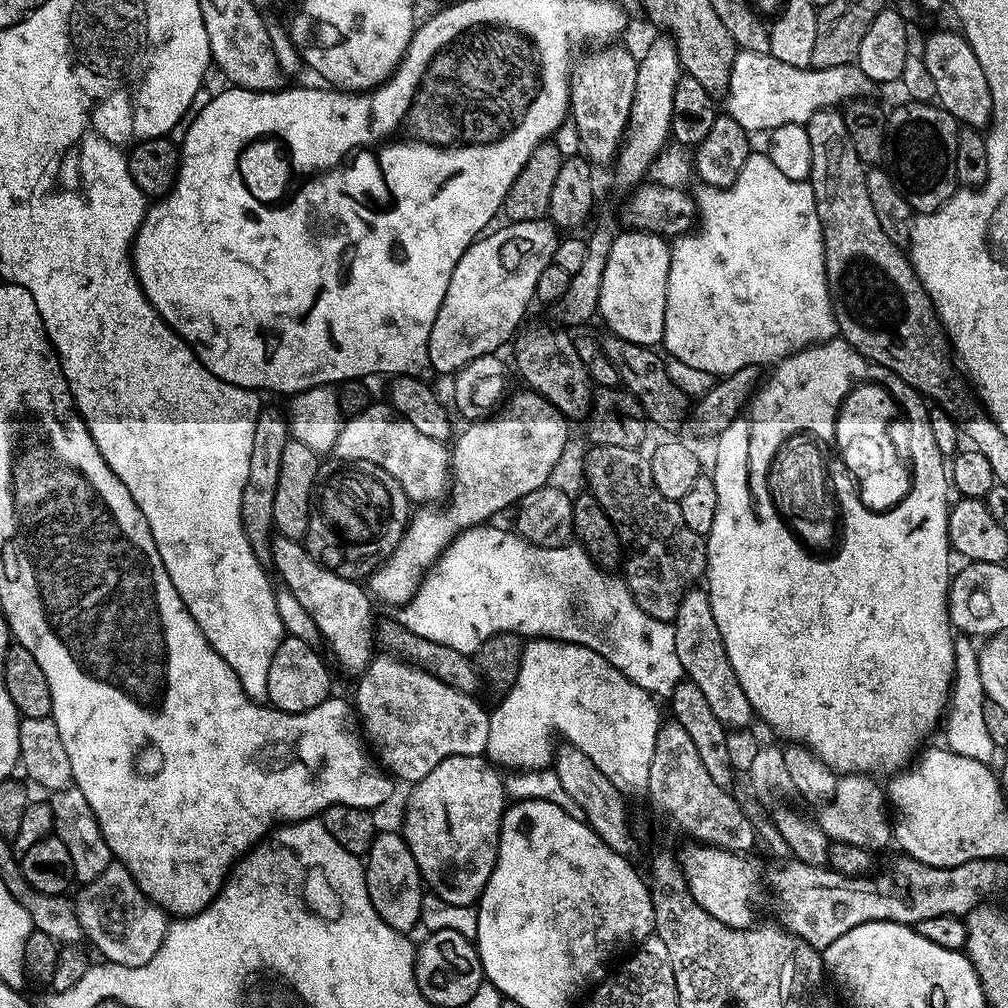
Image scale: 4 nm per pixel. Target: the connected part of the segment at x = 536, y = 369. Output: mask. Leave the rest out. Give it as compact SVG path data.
M532 328L522 336L515 341L516 368L528 383L525 385L531 391L545 396L563 416L587 417L588 409L592 407L594 385L586 366L582 366L582 358L578 358L574 350L573 337L564 332L551 332L548 328Z

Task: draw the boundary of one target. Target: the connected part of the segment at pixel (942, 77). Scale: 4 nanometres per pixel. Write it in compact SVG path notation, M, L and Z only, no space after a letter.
M956 30L936 32L925 42L922 55L926 70L930 70L930 78L934 78L936 100L940 107L945 108L961 125L983 129L992 119L990 82L986 82L982 62L978 62L978 54L974 54L968 39Z

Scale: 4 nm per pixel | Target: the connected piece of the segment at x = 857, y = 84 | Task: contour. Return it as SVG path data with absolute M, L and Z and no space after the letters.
M740 50L737 51L728 75L728 86L722 96L724 99L724 104L722 100L722 108L730 119L738 122L738 126L744 128L745 132L769 134L780 126L786 126L787 123L807 125L810 117L818 110L844 106L849 101L867 97L869 95L867 92L873 91L873 88L872 80L866 78L866 74L862 74L862 70L855 63L834 66L833 68L798 68L786 66L786 62L778 62L778 58L774 58L767 52Z

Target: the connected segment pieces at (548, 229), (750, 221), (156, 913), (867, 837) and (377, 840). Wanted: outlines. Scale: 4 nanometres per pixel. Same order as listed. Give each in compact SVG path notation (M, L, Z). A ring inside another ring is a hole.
M547 218L514 220L505 225L505 228L500 228L497 232L489 231L477 238L468 247L466 254L458 258L458 266L454 266L454 274L450 274L446 298L442 298L442 306L438 306L438 318L434 318L434 326L430 330L428 367L433 373L436 371L455 374L474 358L499 353L499 348L517 335L516 327L523 322L528 307L533 307L536 299L534 286L538 286L538 277L542 270L546 270L546 266L552 263L554 250L562 239L561 233Z
M756 150L749 151L746 162L742 166L742 170L738 174L738 178L734 181L729 188L710 188L707 186L697 187L697 192L694 192L694 199L696 201L696 210L698 213L698 229L693 230L683 236L675 237L671 241L670 252L670 268L669 268L669 282L666 286L666 310L665 310L665 330L664 338L662 341L662 348L671 359L678 362L686 362L686 366L695 366L698 370L706 370L714 378L721 376L729 376L738 370L742 370L746 366L775 366L780 361L785 360L788 356L793 356L795 352L801 352L803 348L810 347L811 344L818 344L825 340L831 340L834 336L834 317L832 315L832 300L828 296L828 279L824 273L824 239L822 238L822 226L818 222L818 214L816 213L816 199L814 198L814 190L808 180L791 181L786 178L782 171L774 166L774 162L763 151L756 152Z
M112 863L98 874L98 878L94 878L94 882L83 885L79 890L81 892L74 896L74 903L81 930L87 942L89 940L104 955L101 957L107 963L142 966L158 954L166 938L169 917L163 908L149 900L123 864Z
M844 774L837 779L836 793L819 809L818 825L829 841L850 842L850 846L862 846L873 854L879 853L879 848L893 843L890 805L886 792L872 780L875 779L868 774Z
M381 831L373 838L370 850L366 853L364 877L370 902L374 910L378 910L386 926L394 926L394 930L408 934L411 933L412 927L417 927L421 923L420 911L426 892L422 887L422 879L414 855L407 848L407 842L399 831Z

